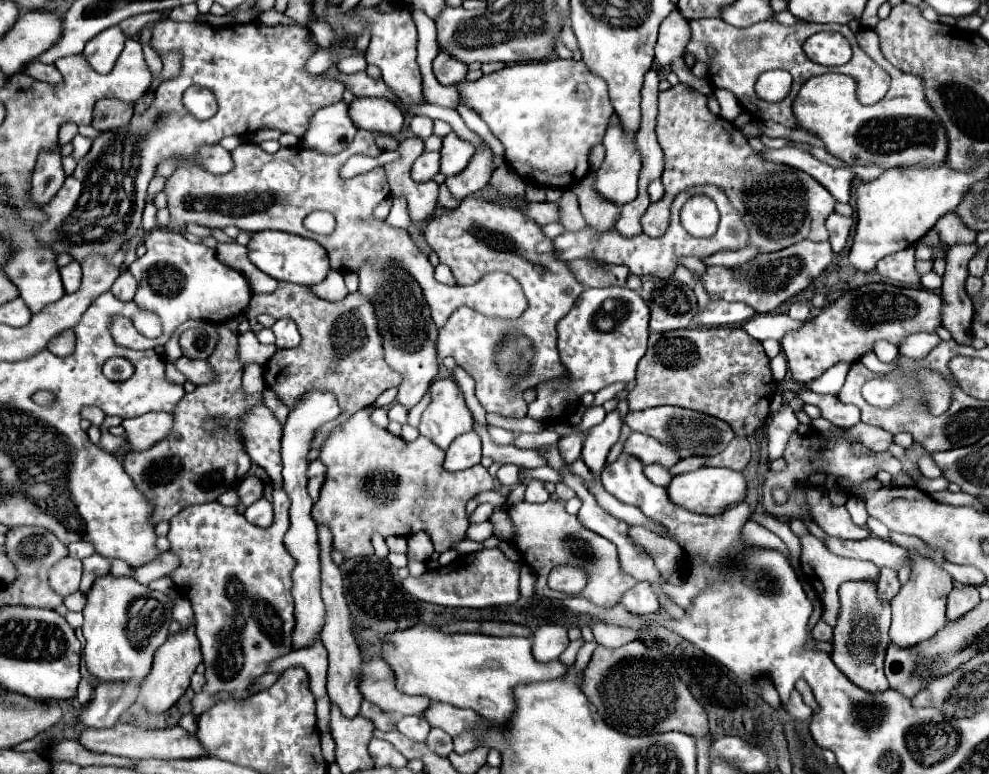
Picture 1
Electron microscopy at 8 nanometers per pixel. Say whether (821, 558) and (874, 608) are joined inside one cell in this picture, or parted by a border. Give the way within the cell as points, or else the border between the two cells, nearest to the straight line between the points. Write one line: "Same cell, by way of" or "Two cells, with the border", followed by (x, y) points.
Two cells, with the border (832, 628), (835, 628), (836, 622), (838, 621), (838, 614), (840, 609), (840, 601), (838, 596), (839, 587), (844, 582), (847, 581), (876, 581)

